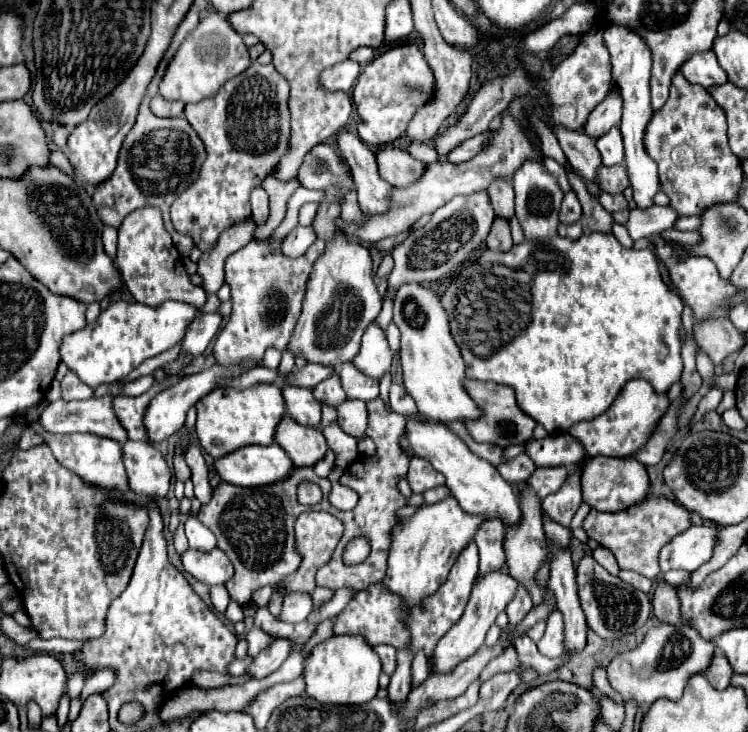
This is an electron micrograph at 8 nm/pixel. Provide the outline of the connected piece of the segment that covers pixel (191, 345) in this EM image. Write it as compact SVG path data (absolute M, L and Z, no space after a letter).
M218 313L198 315L190 323L190 327L188 327L188 331L186 331L184 339L182 339L182 349L192 353L192 355L200 355L208 347L210 339L218 333L222 321L223 319Z

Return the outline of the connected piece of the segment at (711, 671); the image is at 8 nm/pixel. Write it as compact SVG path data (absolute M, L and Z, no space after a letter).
M714 653L712 655L712 661L708 665L708 669L702 673L708 683L714 687L714 689L726 689L730 685L730 677L732 677L732 667L728 665L728 659L722 655L722 653Z

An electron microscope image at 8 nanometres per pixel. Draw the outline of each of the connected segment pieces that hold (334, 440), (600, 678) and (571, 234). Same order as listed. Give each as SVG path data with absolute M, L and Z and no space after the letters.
M336 423L326 427L324 429L324 437L328 441L328 447L332 447L332 451L336 453L336 467L346 467L346 463L352 463L356 457L358 457L358 451L356 451L356 443L358 439L346 435Z
M598 667L598 669L594 671L594 683L596 683L596 687L600 687L600 689L602 689L602 693L606 693L606 695L608 695L612 701L620 703L620 695L614 695L612 687L608 685L608 679L606 679L606 671L604 671L602 667Z
M580 221L574 223L574 225L560 225L558 233L560 233L562 237L568 237L568 239L576 241L576 239L580 239L580 235L584 233L584 225L582 225Z

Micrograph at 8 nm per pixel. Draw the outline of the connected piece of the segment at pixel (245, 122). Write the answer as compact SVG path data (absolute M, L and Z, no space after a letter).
M252 63L244 73L226 81L214 97L204 99L200 103L186 105L184 115L192 125L192 129L198 133L198 137L204 141L206 161L202 163L200 177L172 203L170 217L174 229L178 233L190 235L200 251L210 249L224 229L252 215L252 207L250 207L252 189L262 187L264 179L276 171L280 157L284 157L284 153L288 151L288 137L290 137L288 99L290 99L288 81L276 71L276 67L272 63L268 65Z

